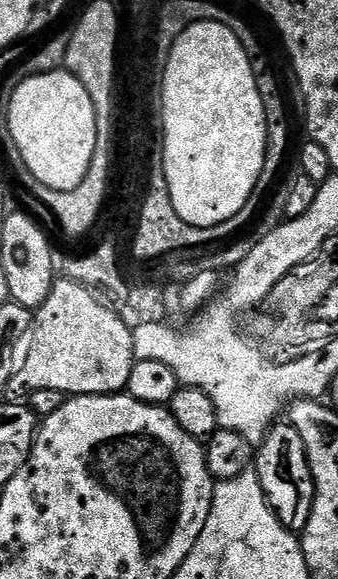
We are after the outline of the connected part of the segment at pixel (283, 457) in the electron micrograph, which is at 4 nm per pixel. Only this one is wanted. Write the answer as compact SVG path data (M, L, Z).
M276 423L263 439L263 443L258 445L253 468L259 473L265 498L277 514L279 521L289 531L296 534L302 533L304 526L309 522L309 514L313 510L315 479L307 461L305 442L301 442L301 434L297 434L297 430L291 427L290 423Z

